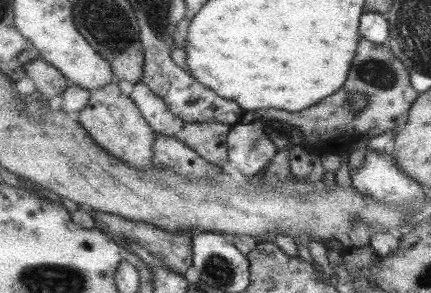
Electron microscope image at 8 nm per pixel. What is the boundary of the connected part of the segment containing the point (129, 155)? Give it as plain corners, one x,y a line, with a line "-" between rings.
110,82
89,93
89,102
80,111
80,124
90,132
93,141
110,152
110,155
128,163
130,167
136,167
142,171
156,167
154,141
156,141
157,134
153,128
150,128
149,122
142,116
134,100
122,93
118,83

